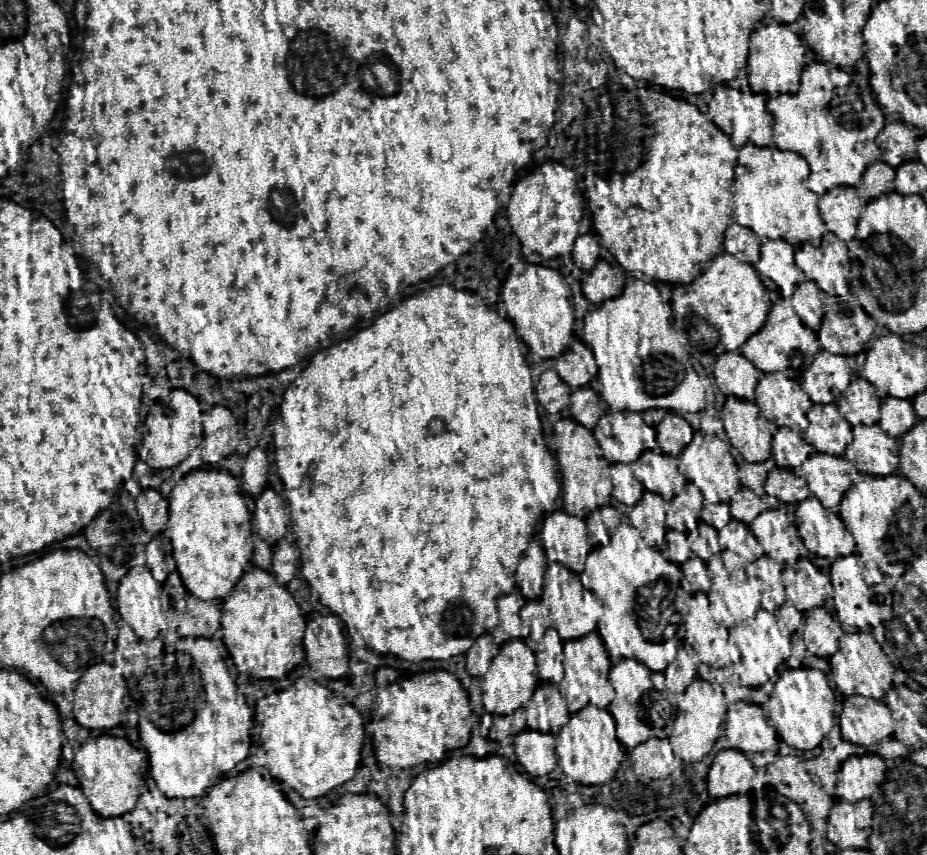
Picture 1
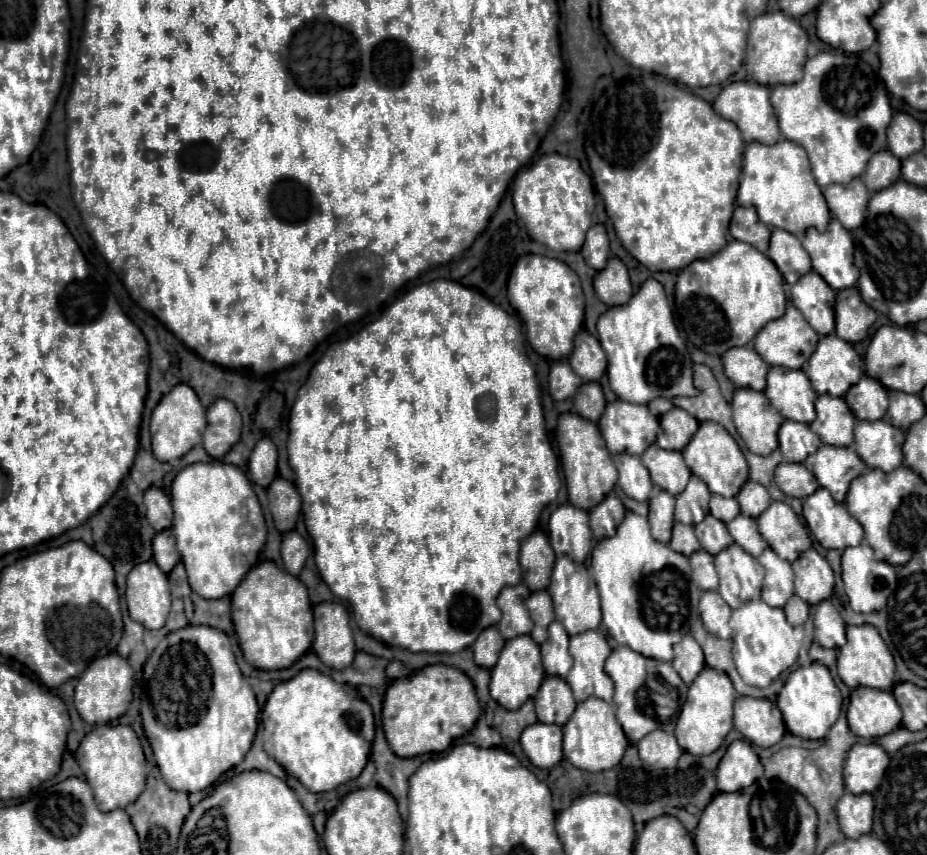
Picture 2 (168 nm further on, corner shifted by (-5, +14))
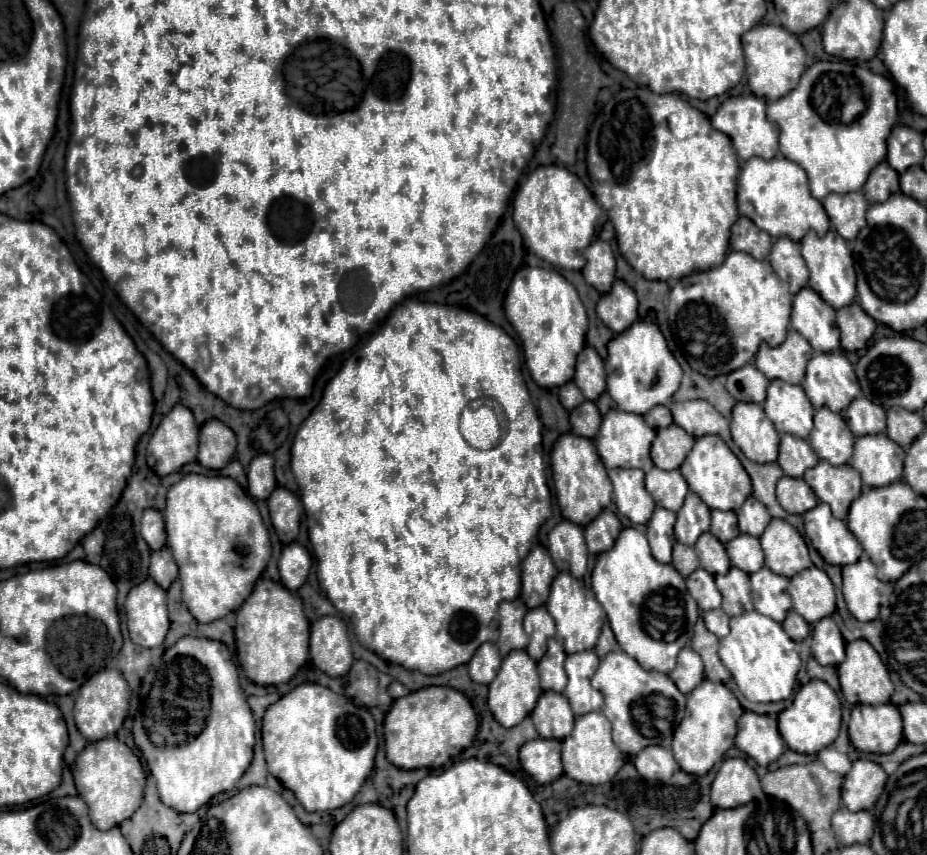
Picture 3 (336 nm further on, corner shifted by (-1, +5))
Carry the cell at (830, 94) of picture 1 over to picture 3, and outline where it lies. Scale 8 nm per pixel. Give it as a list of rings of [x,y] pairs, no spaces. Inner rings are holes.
[[[822,60],[802,74],[796,90],[768,104],[768,120],[780,126],[782,156],[806,170],[810,192],[816,200],[822,200],[830,192],[844,194],[860,190],[868,180],[868,174],[886,160],[886,138],[898,116],[894,84],[868,68],[862,68],[864,98],[852,88],[860,88],[852,62]]]

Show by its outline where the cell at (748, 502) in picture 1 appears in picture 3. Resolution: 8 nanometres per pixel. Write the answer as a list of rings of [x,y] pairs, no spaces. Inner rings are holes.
[[[748,498],[742,508],[738,510],[738,526],[740,532],[760,536],[770,522],[770,514],[762,502],[756,502],[756,498]]]

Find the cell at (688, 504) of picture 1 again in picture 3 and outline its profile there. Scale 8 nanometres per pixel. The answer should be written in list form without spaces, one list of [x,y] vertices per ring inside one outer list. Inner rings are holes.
[[[690,492],[684,506],[678,512],[678,520],[674,526],[676,540],[686,546],[694,546],[696,538],[708,532],[708,528],[710,528],[710,508],[694,492]]]

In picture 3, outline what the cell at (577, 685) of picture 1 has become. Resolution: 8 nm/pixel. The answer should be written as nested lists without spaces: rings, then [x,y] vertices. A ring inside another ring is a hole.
[[[594,650],[568,654],[566,658],[568,686],[564,690],[564,696],[568,698],[576,716],[600,710],[604,704],[604,696],[590,686],[590,678],[596,672],[598,664],[600,660]]]

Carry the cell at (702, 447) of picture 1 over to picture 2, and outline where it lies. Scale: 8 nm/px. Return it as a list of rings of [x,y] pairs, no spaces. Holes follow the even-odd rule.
[[[714,421],[700,423],[692,441],[682,449],[682,455],[684,455],[684,461],[690,467],[690,471],[696,477],[700,477],[708,485],[708,489],[716,495],[734,497],[740,491],[740,487],[748,481],[746,457],[742,455],[740,447],[732,439],[732,435],[722,425],[716,425]]]

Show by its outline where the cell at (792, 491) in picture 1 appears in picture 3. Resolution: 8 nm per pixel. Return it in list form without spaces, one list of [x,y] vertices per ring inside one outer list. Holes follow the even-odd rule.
[[[790,476],[780,478],[776,486],[776,496],[780,506],[790,514],[804,514],[818,504],[816,494],[802,478],[790,478]]]

